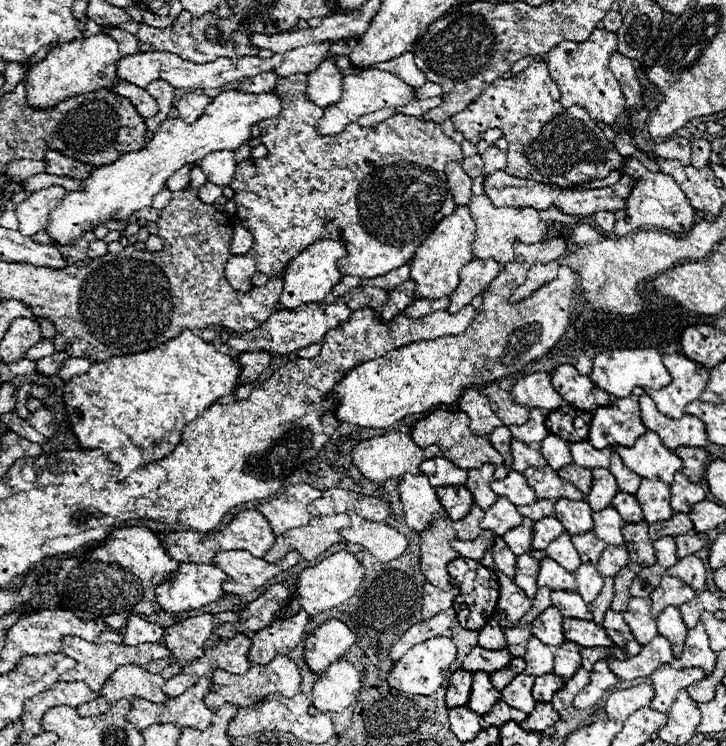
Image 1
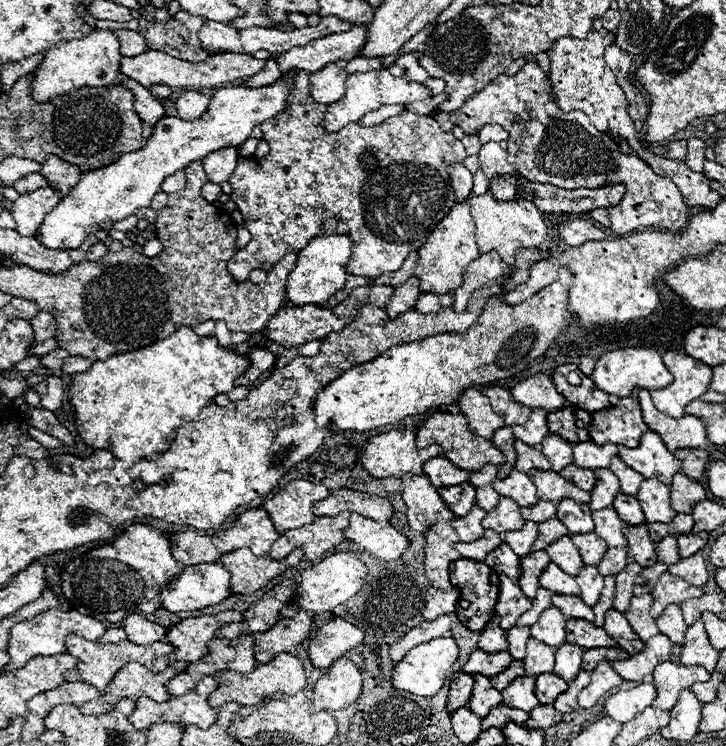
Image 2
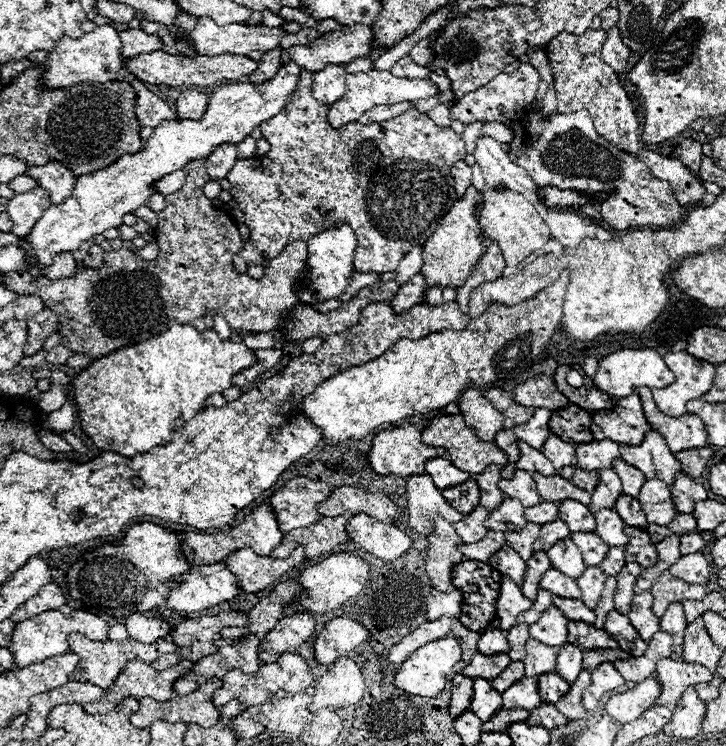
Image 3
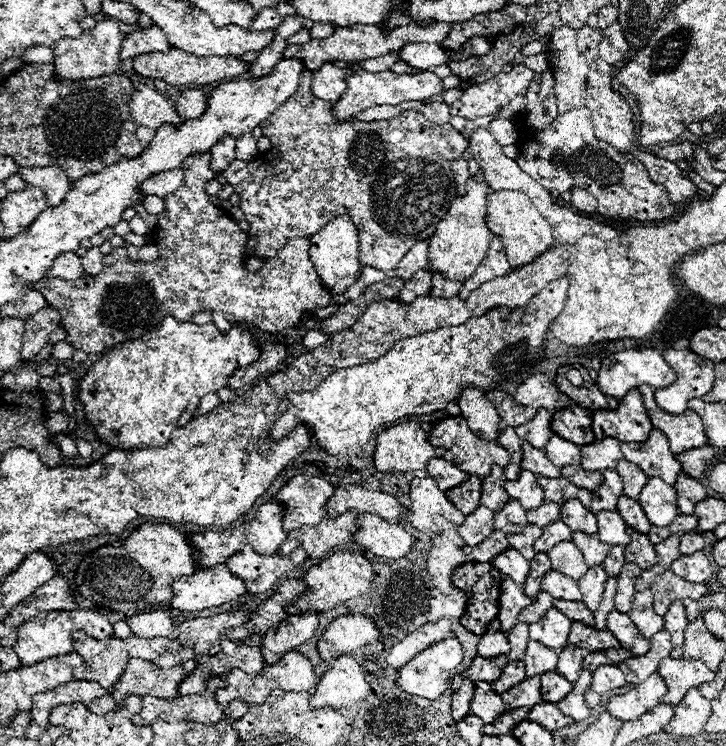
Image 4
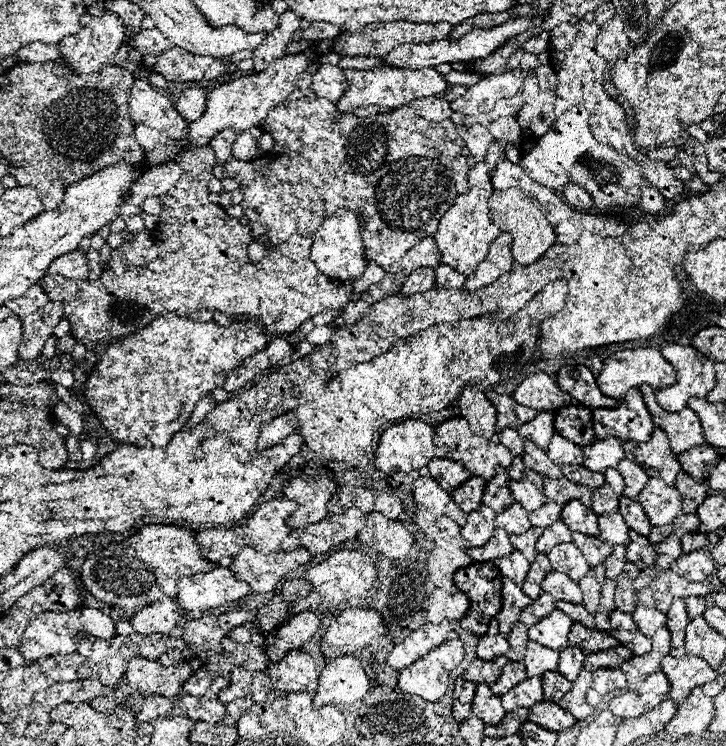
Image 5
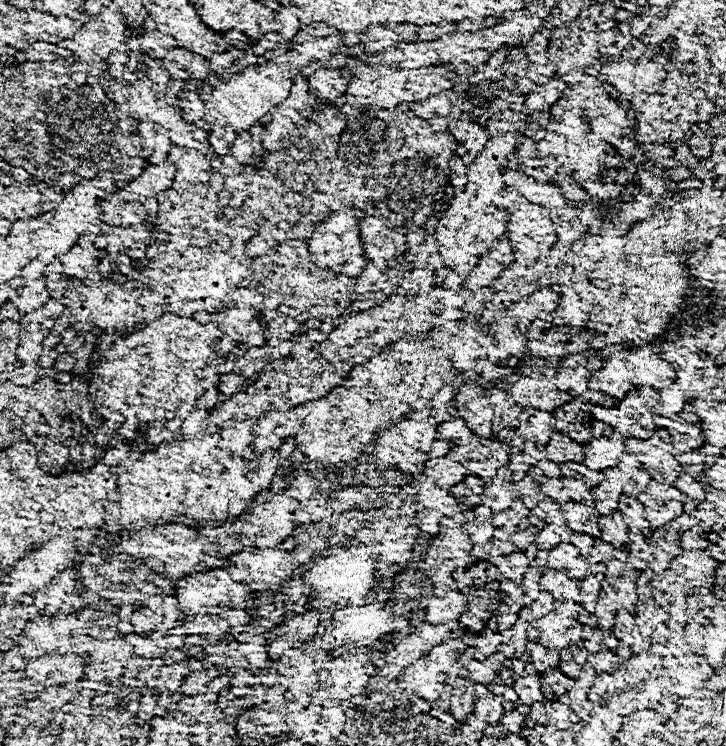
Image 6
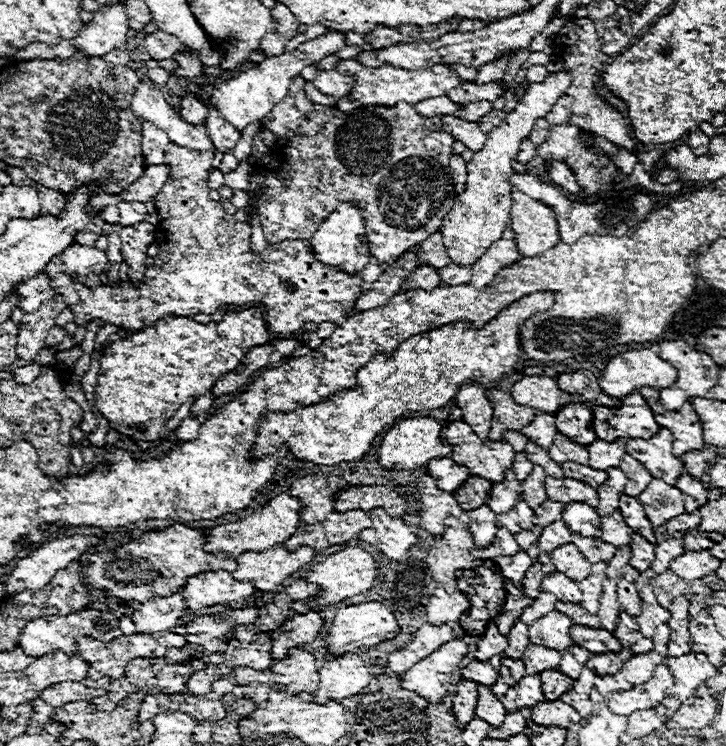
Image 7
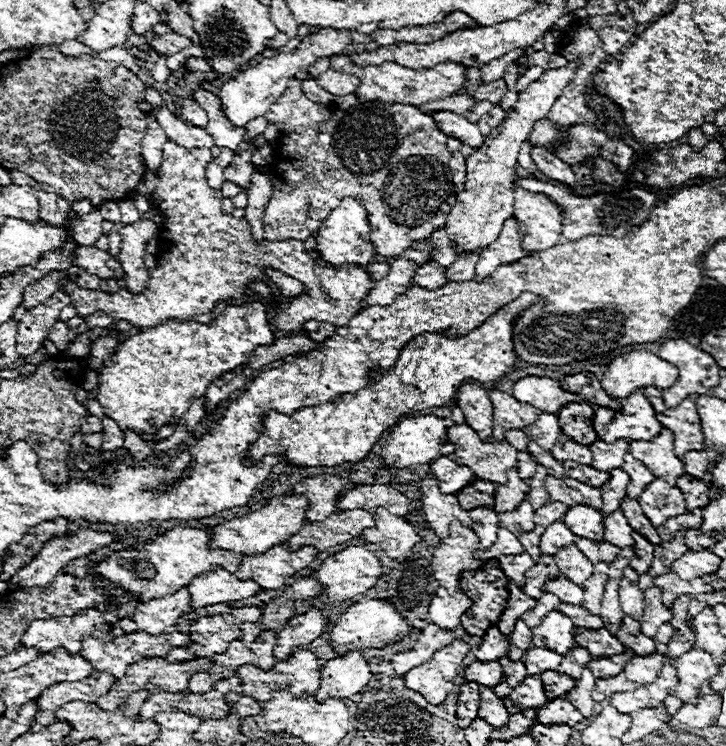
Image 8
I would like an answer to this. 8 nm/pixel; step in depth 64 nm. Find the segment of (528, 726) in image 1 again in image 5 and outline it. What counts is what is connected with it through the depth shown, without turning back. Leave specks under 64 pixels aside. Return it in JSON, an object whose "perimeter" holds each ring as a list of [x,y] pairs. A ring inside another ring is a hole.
{"perimeter":[[[538,702],[534,708],[528,708],[528,720],[534,720],[538,724],[542,724],[544,728],[554,728],[564,730],[570,728],[576,720],[574,716],[570,716],[568,712],[562,712],[562,708],[558,708],[558,704],[554,706],[546,706],[548,702]]]}

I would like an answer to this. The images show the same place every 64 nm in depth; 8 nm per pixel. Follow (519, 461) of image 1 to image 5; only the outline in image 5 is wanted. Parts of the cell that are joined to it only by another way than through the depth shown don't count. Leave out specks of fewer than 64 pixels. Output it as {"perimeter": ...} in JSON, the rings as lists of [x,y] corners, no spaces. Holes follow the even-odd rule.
{"perimeter":[[[524,440],[524,468],[534,470],[542,476],[562,476],[560,466],[556,466],[542,448],[536,444],[530,444],[530,440]]]}

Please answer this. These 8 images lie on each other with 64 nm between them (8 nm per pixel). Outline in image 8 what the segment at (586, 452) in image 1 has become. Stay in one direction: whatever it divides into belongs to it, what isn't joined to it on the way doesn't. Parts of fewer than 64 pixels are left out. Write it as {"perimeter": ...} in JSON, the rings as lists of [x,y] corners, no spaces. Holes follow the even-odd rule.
{"perimeter":[[[596,440],[594,444],[590,444],[590,450],[594,456],[594,464],[590,464],[590,466],[598,468],[602,472],[610,472],[614,468],[622,468],[624,454],[628,452],[628,442],[616,440],[612,444],[606,444],[602,440]]]}

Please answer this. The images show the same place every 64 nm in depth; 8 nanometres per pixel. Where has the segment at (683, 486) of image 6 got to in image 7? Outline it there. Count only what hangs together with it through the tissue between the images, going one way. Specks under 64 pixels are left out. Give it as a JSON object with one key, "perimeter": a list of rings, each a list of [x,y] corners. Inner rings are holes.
{"perimeter":[[[682,474],[682,476],[678,478],[676,486],[682,490],[684,496],[688,496],[688,498],[692,496],[694,502],[696,502],[696,506],[706,504],[706,494],[708,494],[708,490],[706,490],[696,478],[692,478],[690,474]]]}

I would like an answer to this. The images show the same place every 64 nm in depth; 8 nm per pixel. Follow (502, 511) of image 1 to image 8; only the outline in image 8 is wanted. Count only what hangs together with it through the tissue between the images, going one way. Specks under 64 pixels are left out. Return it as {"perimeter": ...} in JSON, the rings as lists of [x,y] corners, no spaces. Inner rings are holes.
{"perimeter":[[[524,500],[516,510],[498,514],[498,522],[500,522],[500,528],[508,528],[514,534],[530,532],[534,528],[532,516],[534,516],[534,508]]]}

